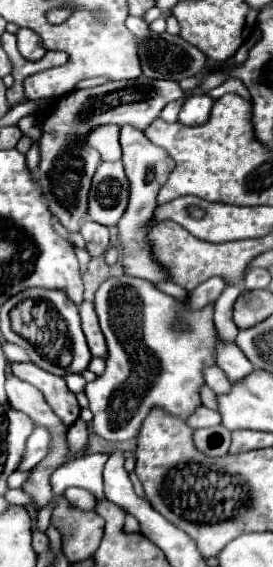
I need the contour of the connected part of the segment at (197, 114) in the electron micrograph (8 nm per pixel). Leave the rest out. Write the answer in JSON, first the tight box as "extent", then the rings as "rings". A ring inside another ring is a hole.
{"extent":[178,95,214,125],"rings":[[[192,95],[184,101],[180,113],[178,113],[178,121],[184,125],[200,125],[210,117],[210,109],[212,109],[214,99],[210,95]]]}

